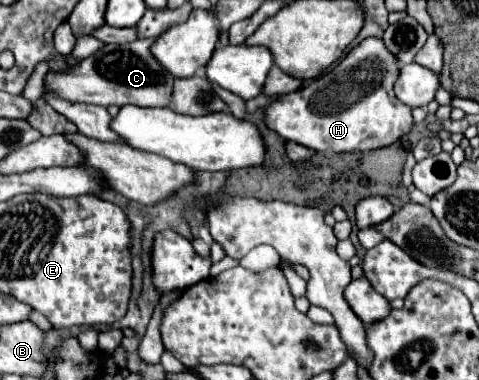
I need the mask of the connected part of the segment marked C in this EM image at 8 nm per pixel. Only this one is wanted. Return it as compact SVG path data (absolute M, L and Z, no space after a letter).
M155 38L133 40L127 44L107 44L89 58L83 58L79 64L69 66L67 70L47 72L43 78L41 98L61 98L67 102L83 102L83 104L99 104L99 106L167 106L173 90L175 78L157 64L151 56L149 46Z

